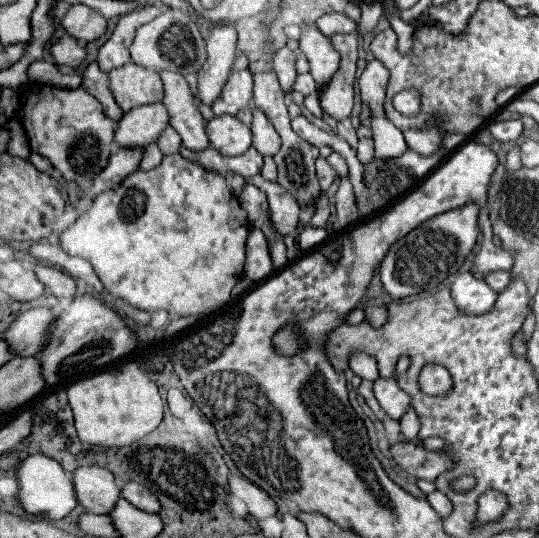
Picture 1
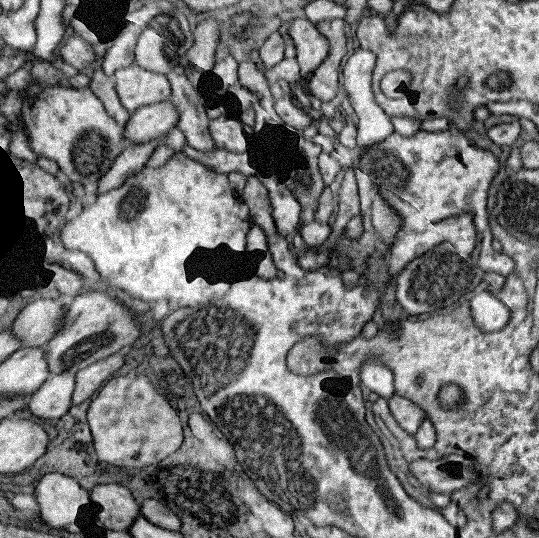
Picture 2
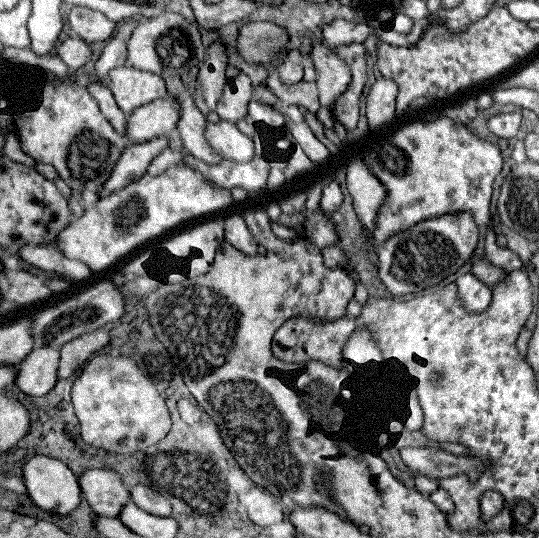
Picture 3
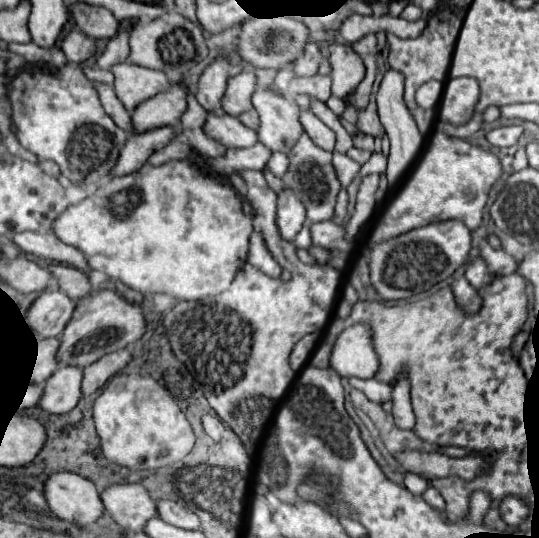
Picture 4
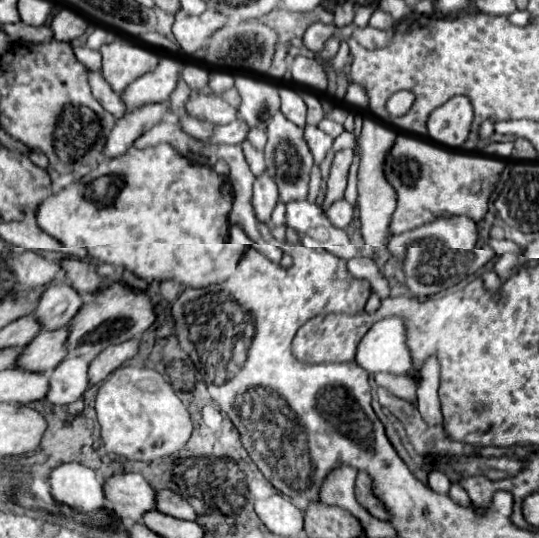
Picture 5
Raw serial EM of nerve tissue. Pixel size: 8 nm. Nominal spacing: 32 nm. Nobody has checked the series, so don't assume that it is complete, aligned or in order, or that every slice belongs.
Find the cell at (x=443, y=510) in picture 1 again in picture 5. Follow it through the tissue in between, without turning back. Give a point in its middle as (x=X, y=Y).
(x=457, y=493)

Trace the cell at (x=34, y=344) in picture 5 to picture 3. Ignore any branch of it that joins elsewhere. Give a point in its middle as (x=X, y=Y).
(x=10, y=343)

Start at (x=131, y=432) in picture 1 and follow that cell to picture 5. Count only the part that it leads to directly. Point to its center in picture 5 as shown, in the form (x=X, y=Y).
(x=139, y=415)

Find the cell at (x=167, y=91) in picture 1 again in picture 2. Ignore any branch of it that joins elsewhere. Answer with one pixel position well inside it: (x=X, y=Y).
(x=193, y=121)

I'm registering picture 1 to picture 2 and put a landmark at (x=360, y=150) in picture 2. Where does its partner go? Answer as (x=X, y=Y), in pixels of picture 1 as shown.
(x=376, y=169)

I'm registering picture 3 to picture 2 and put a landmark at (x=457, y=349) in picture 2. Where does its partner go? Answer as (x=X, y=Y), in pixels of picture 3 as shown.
(x=442, y=332)

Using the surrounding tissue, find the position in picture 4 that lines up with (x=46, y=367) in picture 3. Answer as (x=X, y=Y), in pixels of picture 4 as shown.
(x=66, y=388)

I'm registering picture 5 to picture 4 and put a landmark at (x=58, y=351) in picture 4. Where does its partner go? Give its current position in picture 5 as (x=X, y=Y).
(x=61, y=344)

